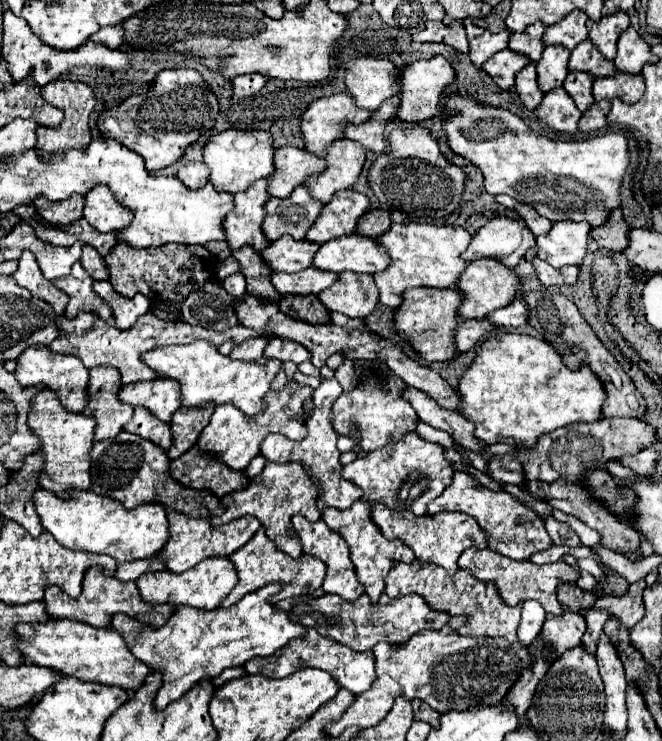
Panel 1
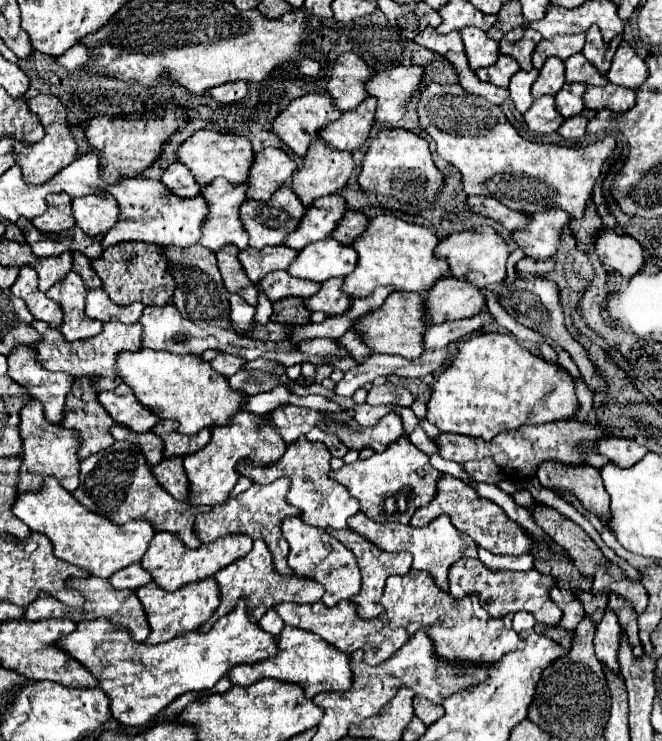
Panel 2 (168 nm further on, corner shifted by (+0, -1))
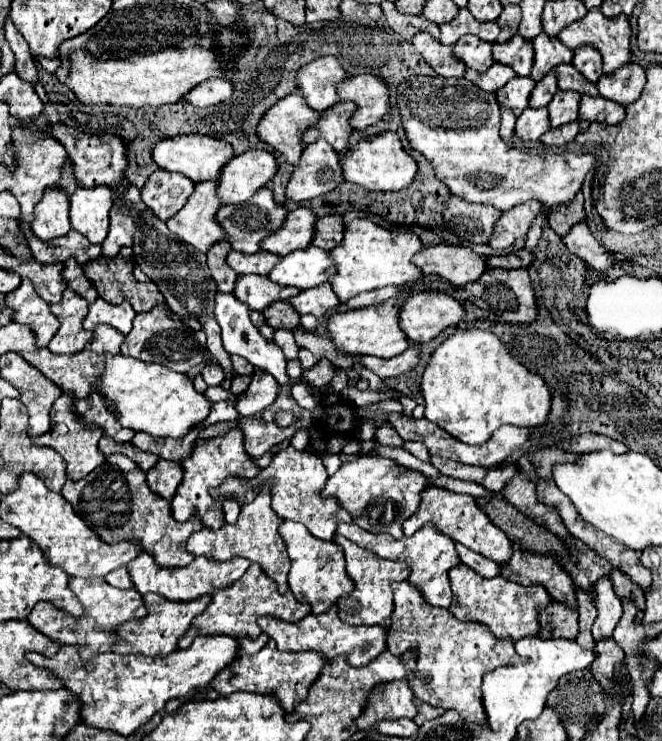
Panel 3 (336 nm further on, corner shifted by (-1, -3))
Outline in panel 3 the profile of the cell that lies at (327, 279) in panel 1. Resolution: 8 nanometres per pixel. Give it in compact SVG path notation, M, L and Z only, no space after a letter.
M239 275L233 293L239 301L247 303L249 309L263 311L275 301L295 297L297 293L301 293L301 289L281 287L279 283L273 283L269 277L261 277L261 275Z

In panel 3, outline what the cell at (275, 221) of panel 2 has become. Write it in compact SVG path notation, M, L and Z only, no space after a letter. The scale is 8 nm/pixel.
M269 187L257 191L249 201L239 203L239 205L223 205L217 211L217 221L221 223L221 227L225 229L225 233L229 235L229 243L235 251L245 251L245 253L257 253L261 249L261 241L269 235L273 235L273 231L279 231L281 223L285 223L285 215L287 209L275 203L273 191Z

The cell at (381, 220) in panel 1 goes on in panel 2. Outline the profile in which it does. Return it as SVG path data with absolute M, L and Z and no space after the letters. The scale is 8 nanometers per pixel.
M348 211L348 213L342 215L340 223L336 225L336 229L332 231L330 237L336 239L336 241L340 241L342 245L350 245L360 233L364 233L366 225L368 225L368 219L362 213Z

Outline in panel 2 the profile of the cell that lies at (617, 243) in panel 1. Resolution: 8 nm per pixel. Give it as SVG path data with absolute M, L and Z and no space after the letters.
M590 201L584 209L584 217L582 219L570 219L568 223L572 235L580 241L580 243L592 243L598 229L602 227L602 219L596 213L596 205Z

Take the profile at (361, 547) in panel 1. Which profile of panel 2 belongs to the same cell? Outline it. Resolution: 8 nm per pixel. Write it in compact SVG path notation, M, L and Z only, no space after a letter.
M326 529L326 533L330 533L332 537L336 537L346 549L350 549L354 553L354 557L356 557L358 567L360 567L362 589L360 589L360 593L356 597L350 599L356 605L356 613L362 619L374 619L380 613L384 613L384 607L380 603L380 597L384 593L384 583L386 583L386 579L390 575L406 575L412 569L412 555L410 553L384 553L384 551L376 549L376 545L372 545L370 541L364 541L358 533L352 533L350 529L340 529L340 531Z

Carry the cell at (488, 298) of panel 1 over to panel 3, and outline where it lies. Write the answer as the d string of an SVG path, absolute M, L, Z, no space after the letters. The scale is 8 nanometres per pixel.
M423 291L401 305L401 329L411 341L427 343L443 333L447 327L457 325L461 319L465 319L465 307L455 297L443 291Z

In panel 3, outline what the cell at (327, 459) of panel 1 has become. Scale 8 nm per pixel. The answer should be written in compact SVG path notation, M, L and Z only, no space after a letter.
M289 445L287 449L281 449L273 457L273 477L269 475L269 471L259 473L259 477L255 477L255 479L229 477L221 485L219 495L223 499L235 497L235 499L239 499L239 503L251 503L251 499L259 495L259 491L255 487L269 487L269 491L273 493L273 511L279 517L303 523L311 535L315 535L323 541L329 541L335 535L335 529L341 521L351 523L351 515L337 503L337 499L321 495L321 487L325 485L327 477L329 475L327 475L321 455L309 453L309 451L297 451Z

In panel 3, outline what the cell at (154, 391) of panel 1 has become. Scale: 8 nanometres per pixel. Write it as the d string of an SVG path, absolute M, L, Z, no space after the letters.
M91 393L85 399L77 399L75 411L85 423L95 423L95 425L103 427L105 435L109 435L117 443L127 443L137 433L137 431L129 431L129 429L121 427L117 423L117 417L113 415L113 411L109 411L105 407L105 399L101 399L101 395L97 395L97 393Z

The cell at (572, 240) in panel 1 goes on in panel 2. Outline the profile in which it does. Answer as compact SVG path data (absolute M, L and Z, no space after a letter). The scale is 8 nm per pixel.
M550 207L540 213L528 213L528 225L512 231L512 241L532 259L550 259L556 255L560 229L568 225L570 217L562 209Z

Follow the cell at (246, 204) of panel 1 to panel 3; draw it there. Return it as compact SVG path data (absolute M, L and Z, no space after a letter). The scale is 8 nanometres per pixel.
M217 181L197 183L185 207L167 221L167 227L181 241L207 253L217 239L227 239L221 223L215 219L219 207L221 199L217 195Z

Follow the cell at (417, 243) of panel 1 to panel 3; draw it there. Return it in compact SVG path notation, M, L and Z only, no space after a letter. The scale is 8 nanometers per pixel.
M353 219L345 227L343 241L331 251L331 259L337 267L335 277L331 279L333 291L341 299L341 303L347 303L349 297L359 295L363 291L381 289L387 285L401 287L409 281L415 281L421 275L421 271L413 265L413 255L417 255L423 249L423 241L413 231L393 231L385 229L371 219Z

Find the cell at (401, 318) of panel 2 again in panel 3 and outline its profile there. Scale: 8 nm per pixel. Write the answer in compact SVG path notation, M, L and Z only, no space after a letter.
M387 299L385 303L375 307L335 313L329 319L327 329L335 347L351 355L373 355L381 359L391 359L401 355L409 347L409 339L405 339L405 331L401 331L399 325L399 303L395 299Z

